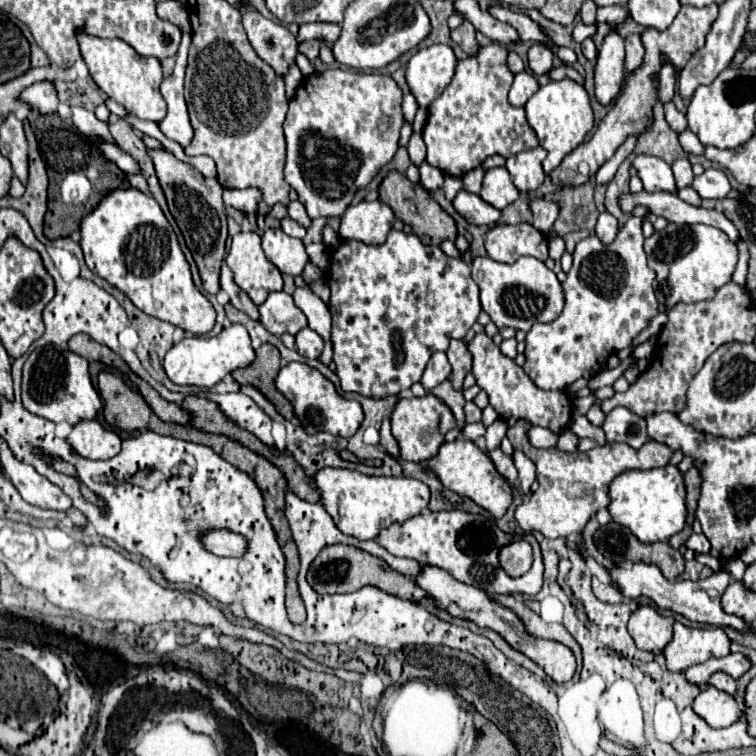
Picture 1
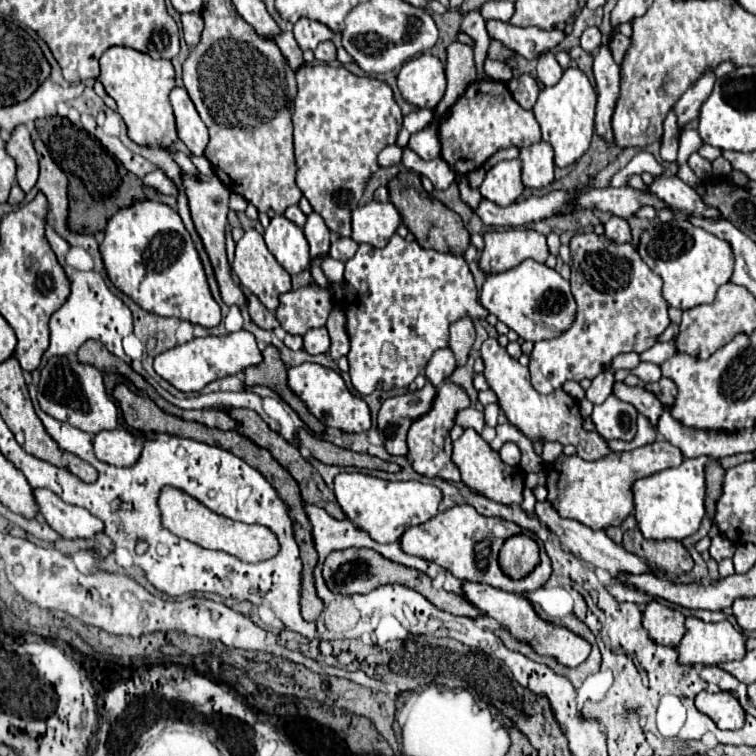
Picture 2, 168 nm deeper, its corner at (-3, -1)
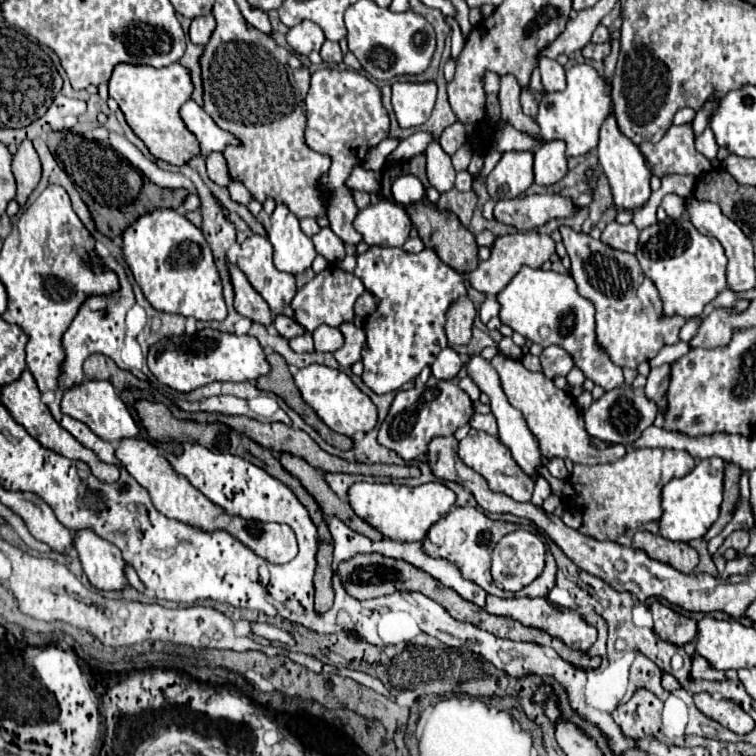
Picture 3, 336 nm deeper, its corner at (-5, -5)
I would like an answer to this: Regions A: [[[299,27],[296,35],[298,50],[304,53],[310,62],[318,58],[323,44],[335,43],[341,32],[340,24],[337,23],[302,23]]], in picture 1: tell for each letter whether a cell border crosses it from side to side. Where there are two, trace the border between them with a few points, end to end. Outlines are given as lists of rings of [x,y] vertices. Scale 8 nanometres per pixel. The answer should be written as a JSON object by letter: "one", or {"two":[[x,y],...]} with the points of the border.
{"A":{"two":[[323,43],[319,39],[310,39],[304,40],[299,44]]}}

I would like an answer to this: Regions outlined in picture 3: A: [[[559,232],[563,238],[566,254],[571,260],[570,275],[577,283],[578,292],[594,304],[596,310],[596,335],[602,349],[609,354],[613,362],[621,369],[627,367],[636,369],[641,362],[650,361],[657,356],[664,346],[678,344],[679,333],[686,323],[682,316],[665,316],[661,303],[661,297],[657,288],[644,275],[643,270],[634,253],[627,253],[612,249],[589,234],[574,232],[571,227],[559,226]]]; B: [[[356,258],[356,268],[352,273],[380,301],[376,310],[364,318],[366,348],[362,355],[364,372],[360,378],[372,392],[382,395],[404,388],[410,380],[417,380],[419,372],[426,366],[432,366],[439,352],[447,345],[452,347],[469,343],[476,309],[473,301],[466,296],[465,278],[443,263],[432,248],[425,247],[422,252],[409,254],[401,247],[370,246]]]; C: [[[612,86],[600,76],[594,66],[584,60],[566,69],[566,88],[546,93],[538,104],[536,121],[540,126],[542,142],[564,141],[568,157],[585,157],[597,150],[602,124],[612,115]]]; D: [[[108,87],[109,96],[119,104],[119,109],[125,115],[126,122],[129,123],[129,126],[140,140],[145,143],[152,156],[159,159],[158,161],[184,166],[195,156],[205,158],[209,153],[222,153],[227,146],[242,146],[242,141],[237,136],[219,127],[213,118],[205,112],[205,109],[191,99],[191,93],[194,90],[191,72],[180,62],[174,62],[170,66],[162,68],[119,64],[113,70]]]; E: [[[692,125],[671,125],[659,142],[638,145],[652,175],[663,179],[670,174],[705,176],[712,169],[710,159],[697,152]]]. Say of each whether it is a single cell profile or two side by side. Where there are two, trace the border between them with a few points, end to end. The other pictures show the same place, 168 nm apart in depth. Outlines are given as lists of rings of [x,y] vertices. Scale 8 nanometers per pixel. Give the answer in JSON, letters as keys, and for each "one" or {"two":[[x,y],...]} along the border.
{"A":"one","B":{"two":[[465,295],[460,295],[454,300],[445,313],[444,331],[448,344]]},"C":"one","D":{"two":[[190,99],[180,108],[179,115],[186,127],[196,137],[202,156]]},"E":"one"}

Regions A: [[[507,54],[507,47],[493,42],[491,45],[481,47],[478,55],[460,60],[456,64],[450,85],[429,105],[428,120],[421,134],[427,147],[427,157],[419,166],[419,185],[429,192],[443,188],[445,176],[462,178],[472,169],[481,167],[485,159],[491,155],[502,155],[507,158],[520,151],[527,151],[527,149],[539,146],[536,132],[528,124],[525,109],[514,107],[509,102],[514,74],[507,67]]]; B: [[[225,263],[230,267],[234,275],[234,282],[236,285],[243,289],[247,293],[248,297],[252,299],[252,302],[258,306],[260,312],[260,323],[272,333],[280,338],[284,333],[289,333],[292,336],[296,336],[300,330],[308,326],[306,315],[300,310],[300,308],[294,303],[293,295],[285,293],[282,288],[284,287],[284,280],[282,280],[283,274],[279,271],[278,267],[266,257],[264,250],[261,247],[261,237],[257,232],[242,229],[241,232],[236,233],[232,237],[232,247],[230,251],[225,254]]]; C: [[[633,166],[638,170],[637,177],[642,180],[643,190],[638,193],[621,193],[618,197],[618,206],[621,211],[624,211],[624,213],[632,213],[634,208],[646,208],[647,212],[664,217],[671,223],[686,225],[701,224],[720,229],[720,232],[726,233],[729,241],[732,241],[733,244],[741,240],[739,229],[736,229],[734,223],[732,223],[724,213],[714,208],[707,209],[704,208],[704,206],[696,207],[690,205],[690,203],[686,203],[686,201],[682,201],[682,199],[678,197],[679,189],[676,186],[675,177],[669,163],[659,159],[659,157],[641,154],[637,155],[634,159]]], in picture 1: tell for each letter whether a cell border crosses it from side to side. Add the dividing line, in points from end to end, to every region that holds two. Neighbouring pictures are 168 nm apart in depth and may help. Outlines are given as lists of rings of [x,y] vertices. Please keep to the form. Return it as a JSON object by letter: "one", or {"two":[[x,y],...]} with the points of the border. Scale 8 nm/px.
{"A":{"two":[[425,161],[436,166],[445,175]]},"B":{"two":[[283,290],[271,292],[265,298],[265,301],[258,306]]},"C":{"two":[[643,190],[660,191],[677,194]]}}

